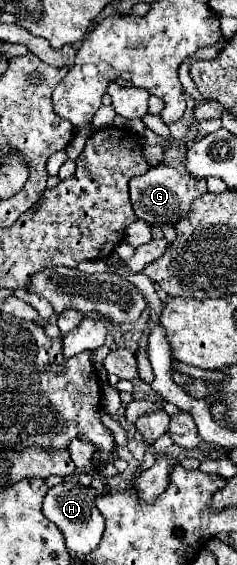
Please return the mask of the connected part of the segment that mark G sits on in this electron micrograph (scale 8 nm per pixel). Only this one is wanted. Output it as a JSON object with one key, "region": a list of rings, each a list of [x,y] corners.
{"region":[[[156,165],[150,167],[144,175],[132,177],[130,181],[130,201],[134,207],[134,213],[138,219],[144,219],[152,225],[156,223],[166,223],[166,221],[180,221],[182,217],[188,215],[190,211],[190,203],[198,197],[204,195],[206,189],[206,181],[204,179],[196,179],[196,177],[188,177],[188,173],[180,173],[174,167],[166,167],[166,165]]]}

